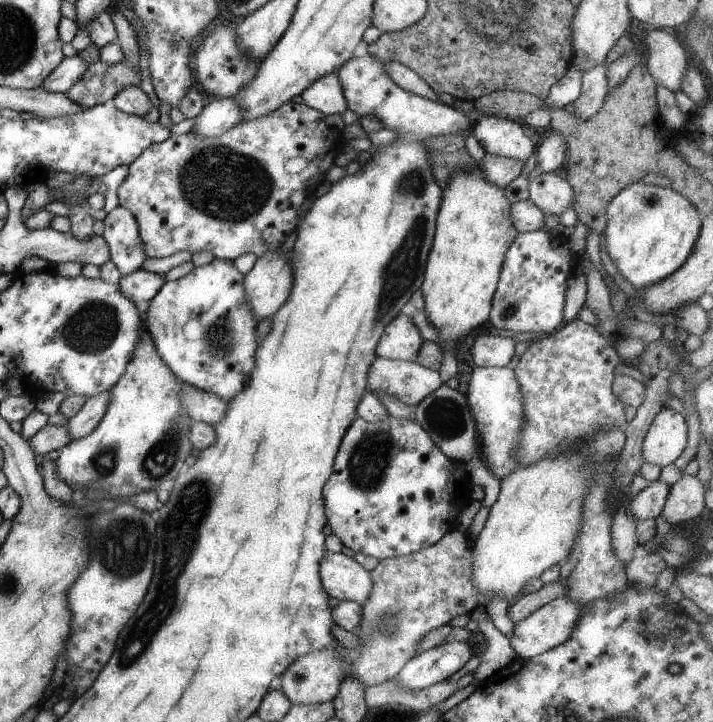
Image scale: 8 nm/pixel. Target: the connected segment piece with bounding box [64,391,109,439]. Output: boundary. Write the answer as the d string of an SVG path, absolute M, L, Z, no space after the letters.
M105 391L87 397L79 412L66 420L64 426L72 437L71 439L80 439L87 436L92 428L97 426L99 419L105 412L105 408L107 408L108 396L109 393Z

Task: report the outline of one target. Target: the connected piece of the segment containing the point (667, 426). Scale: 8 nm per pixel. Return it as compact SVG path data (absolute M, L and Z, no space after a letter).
M663 407L656 412L645 436L640 453L645 463L659 468L671 464L685 446L687 429L685 420L673 409Z

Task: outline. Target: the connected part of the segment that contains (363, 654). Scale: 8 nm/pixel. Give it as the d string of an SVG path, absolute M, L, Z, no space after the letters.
M458 529L445 532L437 542L408 555L387 557L378 561L370 570L373 581L368 599L361 605L361 618L355 634L360 640L357 647L336 644L333 649L311 651L294 660L281 674L281 691L292 705L316 705L331 701L337 692L340 680L347 675L360 680L365 687L378 685L396 676L408 658L417 654L418 642L430 630L447 625L459 614L469 616L482 604L482 596L476 593L472 572L470 540Z

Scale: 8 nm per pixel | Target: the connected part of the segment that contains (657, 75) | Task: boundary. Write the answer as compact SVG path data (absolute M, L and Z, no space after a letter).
M653 27L646 32L644 41L647 48L647 70L655 84L664 86L673 94L679 91L687 56L674 32Z

